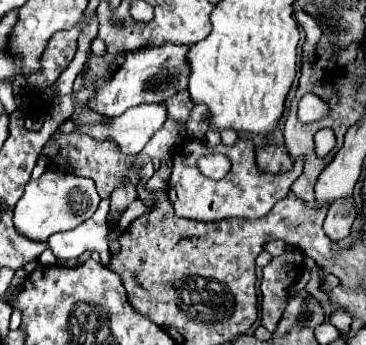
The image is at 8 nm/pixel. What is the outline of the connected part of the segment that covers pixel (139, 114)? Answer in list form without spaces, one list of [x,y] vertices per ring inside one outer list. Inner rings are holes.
[[[137,106],[117,118],[99,124],[75,124],[75,132],[87,134],[97,142],[115,142],[123,154],[139,154],[151,136],[167,120],[165,106]]]

